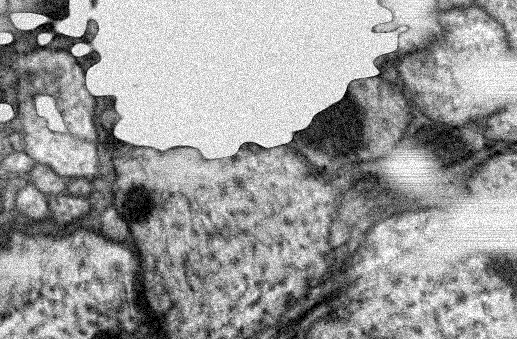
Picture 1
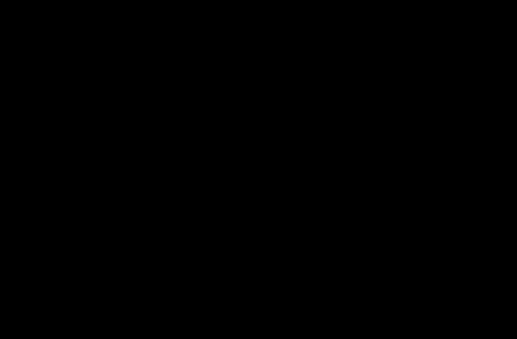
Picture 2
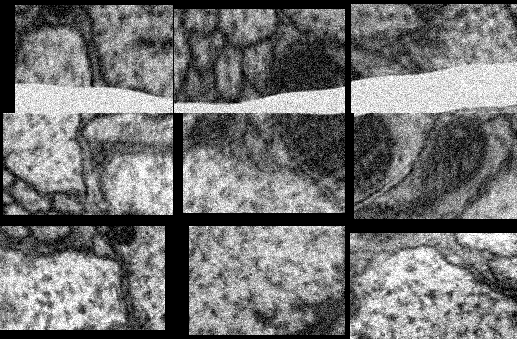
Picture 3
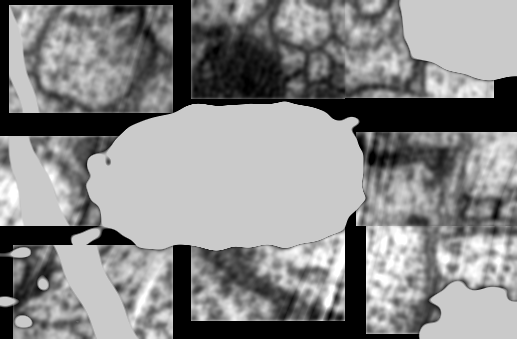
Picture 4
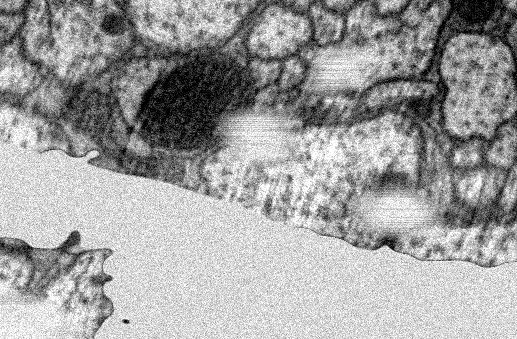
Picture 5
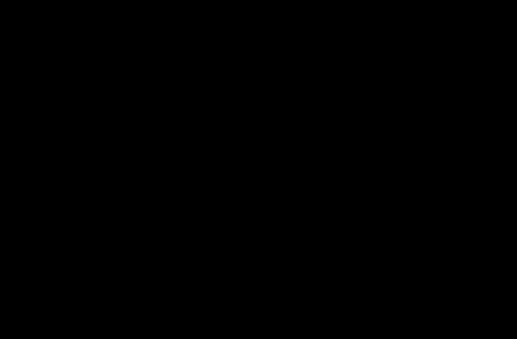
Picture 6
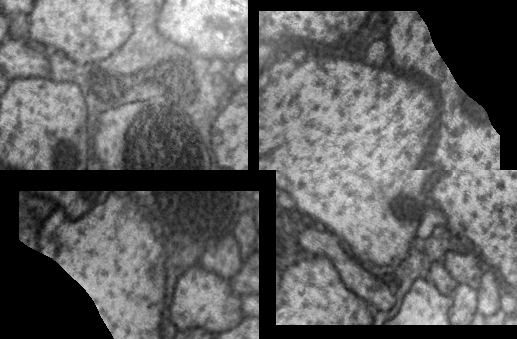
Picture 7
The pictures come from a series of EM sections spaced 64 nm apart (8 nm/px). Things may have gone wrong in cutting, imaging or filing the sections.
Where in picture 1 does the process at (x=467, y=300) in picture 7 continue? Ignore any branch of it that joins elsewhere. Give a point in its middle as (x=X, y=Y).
(x=46, y=179)

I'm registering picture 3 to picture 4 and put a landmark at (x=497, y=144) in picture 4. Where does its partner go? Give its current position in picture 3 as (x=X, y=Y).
(x=46, y=141)

